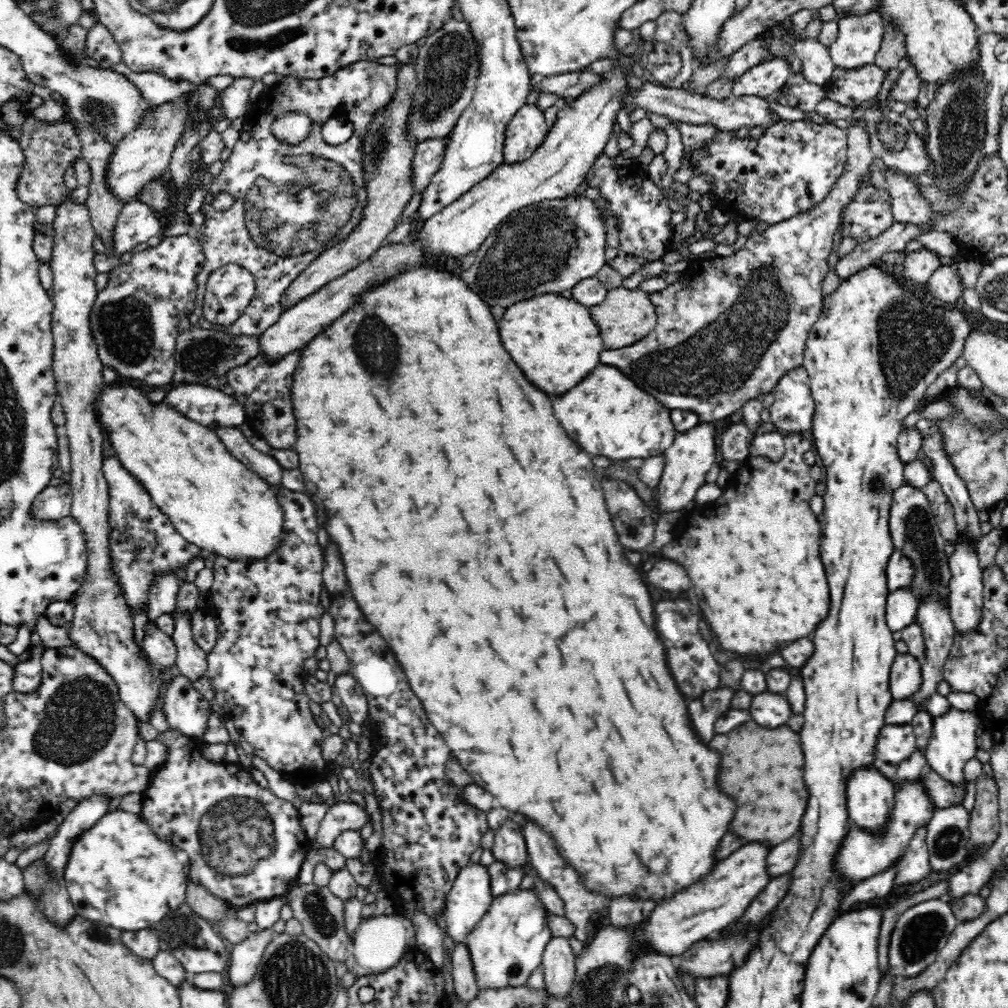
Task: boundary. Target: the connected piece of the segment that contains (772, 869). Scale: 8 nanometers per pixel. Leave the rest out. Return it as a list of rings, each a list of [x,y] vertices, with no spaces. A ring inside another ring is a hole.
[[[798,834],[773,846],[766,858],[766,869],[771,879],[791,873],[800,858],[800,850],[802,850],[802,843],[800,843]]]

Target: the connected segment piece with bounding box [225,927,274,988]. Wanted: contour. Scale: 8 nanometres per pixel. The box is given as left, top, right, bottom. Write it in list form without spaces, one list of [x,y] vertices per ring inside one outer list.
[[[273,927],[264,928],[264,930],[259,929],[256,933],[248,934],[246,940],[234,945],[228,968],[225,971],[227,988],[238,988],[252,982],[257,964],[267,944],[273,938]]]

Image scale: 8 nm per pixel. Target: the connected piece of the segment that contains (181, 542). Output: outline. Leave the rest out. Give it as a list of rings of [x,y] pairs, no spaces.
[[[115,452],[103,458],[102,470],[109,488],[109,555],[113,573],[131,614],[135,615],[140,608],[148,608],[148,592],[154,578],[164,572],[176,574],[180,568],[186,569],[194,558],[200,556],[201,549],[179,534],[142,483],[120,463]]]

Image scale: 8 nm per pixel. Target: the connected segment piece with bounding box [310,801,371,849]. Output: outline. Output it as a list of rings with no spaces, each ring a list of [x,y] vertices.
[[[340,801],[329,806],[316,838],[310,840],[311,847],[318,847],[318,849],[333,847],[334,840],[341,832],[360,831],[369,821],[371,821],[371,816],[363,806]]]

